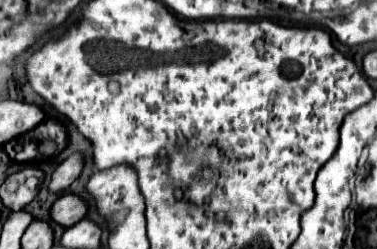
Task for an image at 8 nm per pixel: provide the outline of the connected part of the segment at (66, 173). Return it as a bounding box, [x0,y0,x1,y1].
[48,154,82,194]

